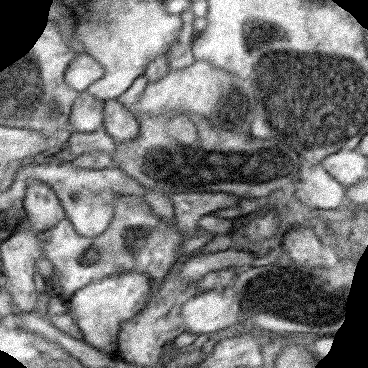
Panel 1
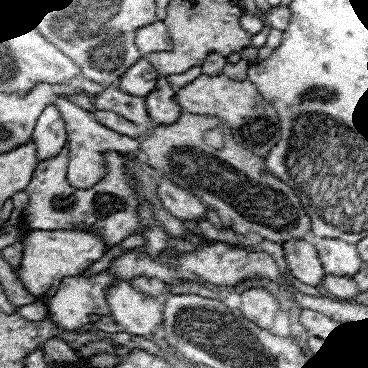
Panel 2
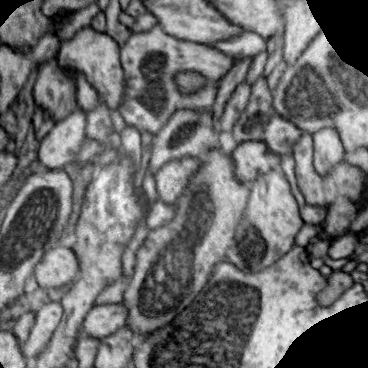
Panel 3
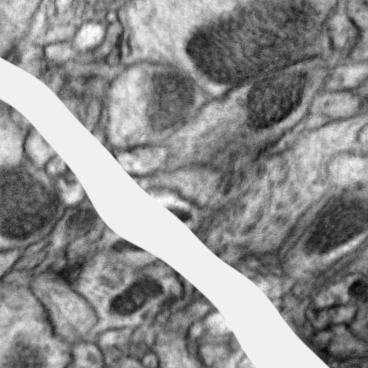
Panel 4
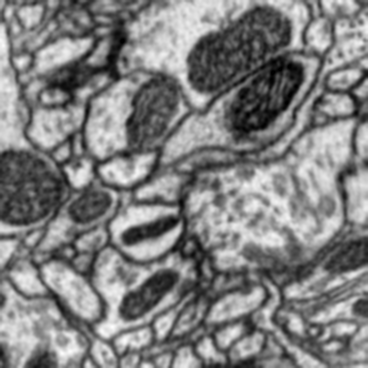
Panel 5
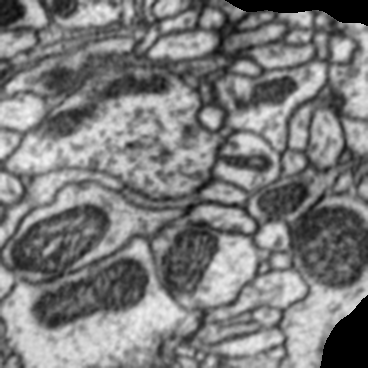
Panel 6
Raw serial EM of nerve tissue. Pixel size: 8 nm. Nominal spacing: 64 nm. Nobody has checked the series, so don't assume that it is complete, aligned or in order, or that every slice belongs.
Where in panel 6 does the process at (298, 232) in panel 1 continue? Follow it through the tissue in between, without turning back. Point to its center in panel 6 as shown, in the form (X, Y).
(21, 112)

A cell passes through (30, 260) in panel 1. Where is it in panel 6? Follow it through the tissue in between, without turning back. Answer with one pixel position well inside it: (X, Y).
(325, 135)

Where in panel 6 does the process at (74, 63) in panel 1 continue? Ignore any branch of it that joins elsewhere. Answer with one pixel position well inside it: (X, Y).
(281, 288)

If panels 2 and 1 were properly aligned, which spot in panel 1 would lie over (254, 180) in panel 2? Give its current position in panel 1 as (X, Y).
(248, 152)

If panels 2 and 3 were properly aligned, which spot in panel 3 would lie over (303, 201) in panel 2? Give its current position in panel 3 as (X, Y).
(178, 310)

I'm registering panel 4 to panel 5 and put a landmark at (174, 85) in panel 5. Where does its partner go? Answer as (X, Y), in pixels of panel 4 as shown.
(180, 77)

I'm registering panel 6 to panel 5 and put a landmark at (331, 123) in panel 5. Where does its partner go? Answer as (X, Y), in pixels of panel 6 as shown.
(27, 174)

